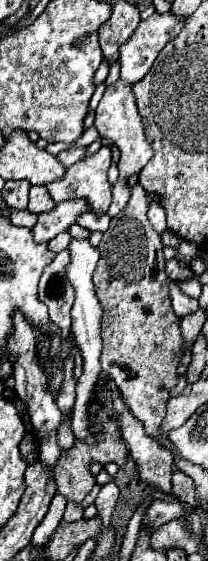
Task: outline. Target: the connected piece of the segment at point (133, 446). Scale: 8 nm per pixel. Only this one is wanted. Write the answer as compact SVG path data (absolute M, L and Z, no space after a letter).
M106 390L106 396L112 398L114 408L120 414L120 428L122 428L122 436L124 442L130 450L130 456L134 462L138 462L138 472L140 478L154 484L158 490L172 494L170 490L170 476L174 472L174 458L172 452L162 448L158 444L158 440L150 438L144 430L142 424L132 416L132 412L128 410L128 406L122 402L118 392Z

